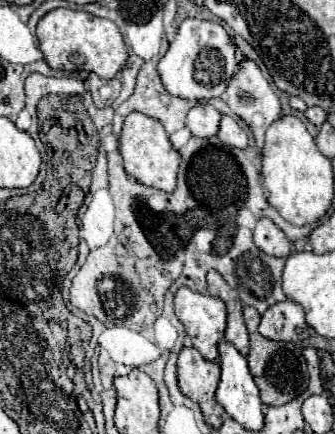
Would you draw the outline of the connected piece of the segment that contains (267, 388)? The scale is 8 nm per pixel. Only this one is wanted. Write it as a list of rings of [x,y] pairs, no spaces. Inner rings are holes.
[[[245,307],[243,317],[245,317],[247,331],[249,331],[249,341],[251,341],[247,361],[249,361],[251,375],[261,391],[261,401],[265,405],[285,405],[291,399],[299,397],[307,389],[307,381],[309,381],[307,363],[305,363],[301,349],[295,343],[281,343],[281,341],[271,341],[271,339],[261,337],[257,331],[257,327],[259,327],[259,311],[257,309]]]

